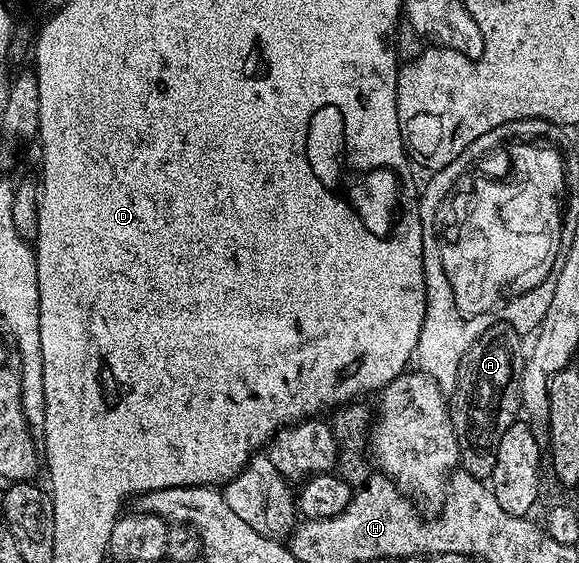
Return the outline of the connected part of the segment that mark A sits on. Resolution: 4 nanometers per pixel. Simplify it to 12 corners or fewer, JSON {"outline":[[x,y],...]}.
{"outline":[[493,324],[461,358],[448,402],[460,469],[492,479],[513,406],[465,394],[521,397],[522,335]]}

